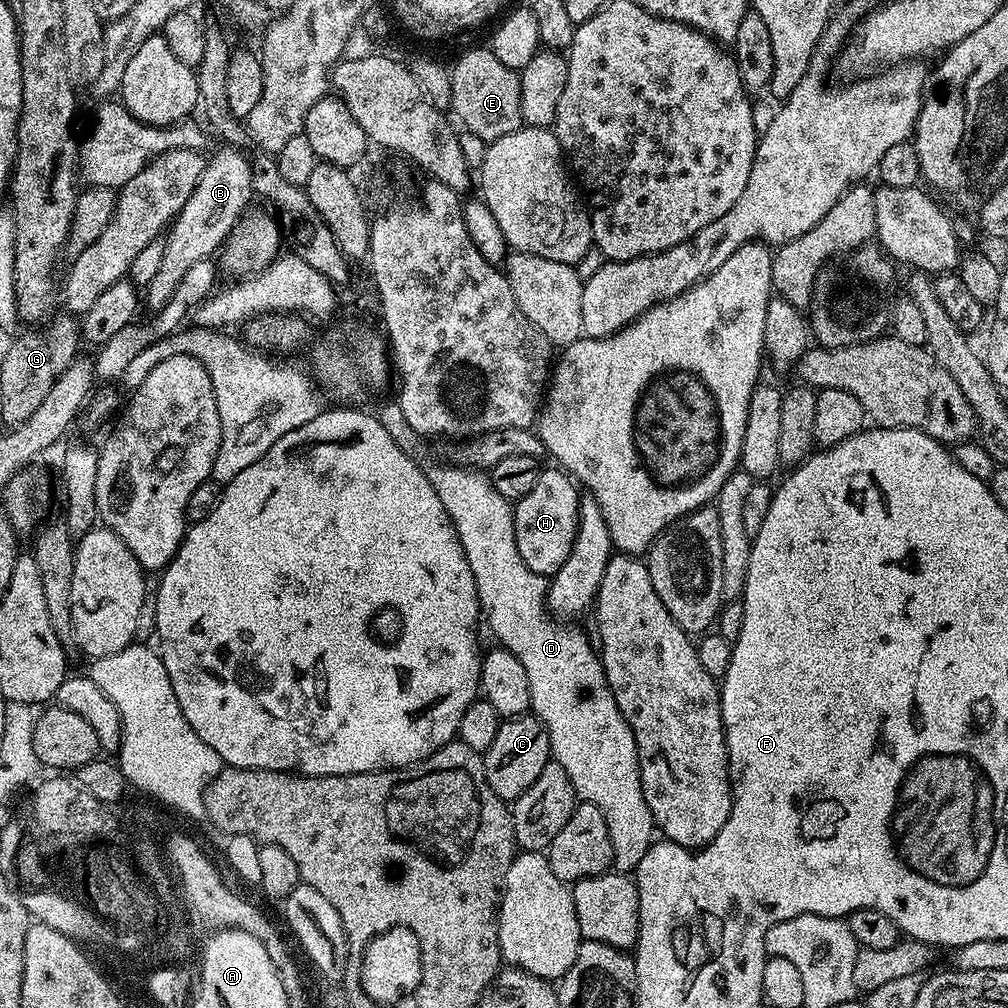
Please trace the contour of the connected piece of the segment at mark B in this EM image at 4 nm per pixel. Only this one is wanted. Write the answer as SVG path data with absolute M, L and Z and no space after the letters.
M220 146L212 157L207 157L202 178L198 178L198 186L194 186L194 194L186 198L186 206L182 206L163 239L165 253L162 255L162 266L146 287L146 304L152 310L159 310L166 306L166 302L170 302L170 298L184 280L186 270L190 270L194 262L202 262L219 253L224 241L231 234L232 227L249 207L248 199L252 200L254 196L251 188L252 160L244 155L239 148Z

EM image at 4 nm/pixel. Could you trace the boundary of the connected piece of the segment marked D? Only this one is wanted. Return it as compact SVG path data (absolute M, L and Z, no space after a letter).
M452 462L429 467L427 474L430 486L434 486L434 494L438 494L442 506L446 506L446 514L450 514L450 522L456 528L460 545L466 554L470 574L474 574L474 586L478 590L483 619L486 624L488 620L493 634L500 639L497 640L499 647L517 656L526 670L526 678L530 678L530 712L544 725L551 759L562 766L562 770L566 770L577 797L583 803L593 804L602 810L602 818L606 818L610 842L614 846L612 863L615 871L621 874L635 873L638 862L642 862L642 854L646 854L654 842L654 825L650 806L646 806L646 798L642 794L634 734L622 710L618 710L618 702L614 702L614 694L604 673L604 664L600 661L593 641L591 644L587 634L572 625L575 623L561 622L546 611L549 581L534 574L534 570L522 562L514 542L513 505L502 498L498 490L494 490L491 475L480 470L465 470Z

